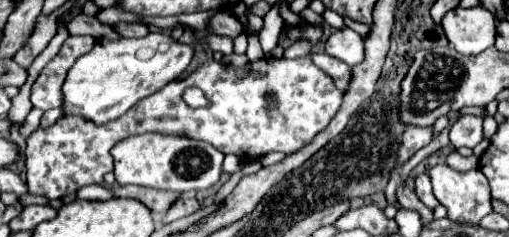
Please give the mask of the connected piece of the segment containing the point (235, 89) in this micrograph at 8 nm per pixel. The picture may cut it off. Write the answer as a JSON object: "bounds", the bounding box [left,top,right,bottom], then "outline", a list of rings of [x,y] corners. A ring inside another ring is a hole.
{"bounds":[24,56,344,200],"outline":[[[310,56],[296,60],[262,58],[248,62],[242,68],[208,60],[186,78],[170,82],[164,90],[144,98],[144,102],[132,106],[128,114],[122,114],[104,126],[96,126],[86,118],[62,116],[46,130],[38,128],[26,140],[24,152],[28,192],[46,194],[52,200],[74,194],[86,184],[102,184],[102,176],[112,170],[110,148],[132,134],[144,132],[204,140],[216,146],[222,154],[236,154],[244,162],[254,162],[268,152],[294,154],[328,126],[332,116],[336,116],[336,110],[340,110],[342,98],[344,94],[334,86],[332,78],[310,62]],[[190,86],[200,88],[208,96],[204,108],[192,110],[182,102],[182,92]],[[268,94],[274,96],[276,108],[268,106]],[[270,138],[276,138],[278,142],[270,142]]]}

